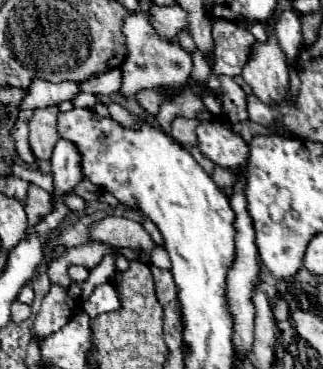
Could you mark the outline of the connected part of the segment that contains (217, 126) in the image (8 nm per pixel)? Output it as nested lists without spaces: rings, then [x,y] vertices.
[[[225,119],[205,121],[197,127],[197,143],[205,157],[229,171],[245,171],[249,147],[235,135]]]

